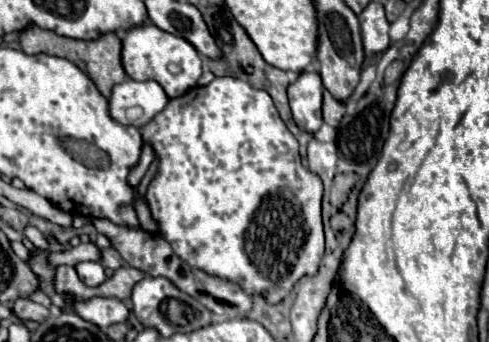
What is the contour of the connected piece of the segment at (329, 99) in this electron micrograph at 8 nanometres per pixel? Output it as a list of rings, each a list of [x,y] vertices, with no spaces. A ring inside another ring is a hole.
[[[329,90],[323,92],[323,120],[325,120],[327,124],[337,126],[337,124],[341,122],[343,114],[345,114],[345,106],[347,106],[347,104],[341,102],[341,100],[337,100],[337,98],[333,98]]]

